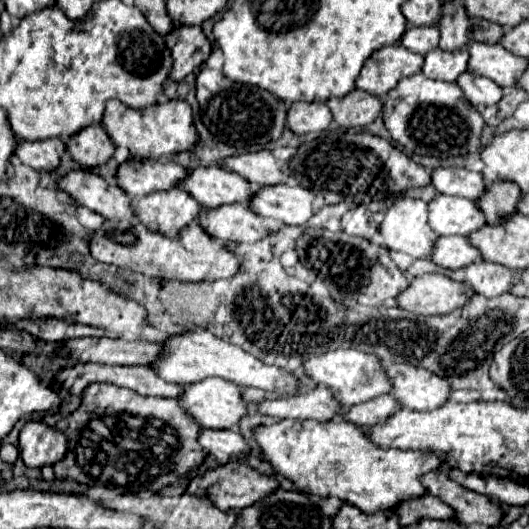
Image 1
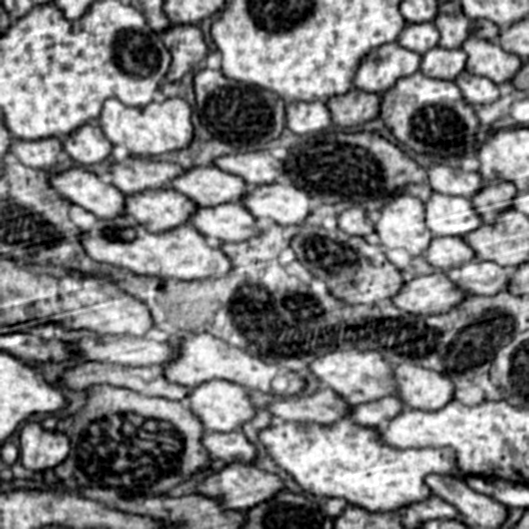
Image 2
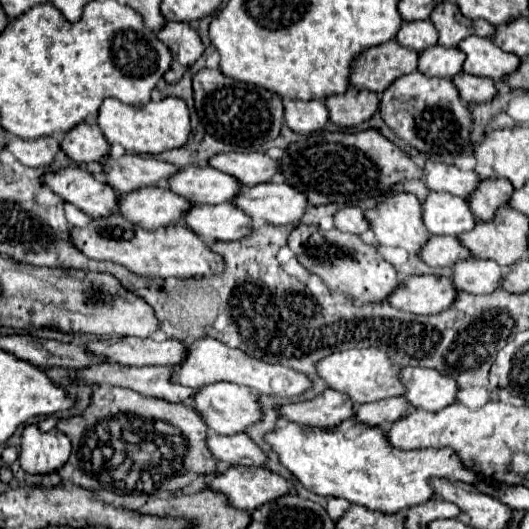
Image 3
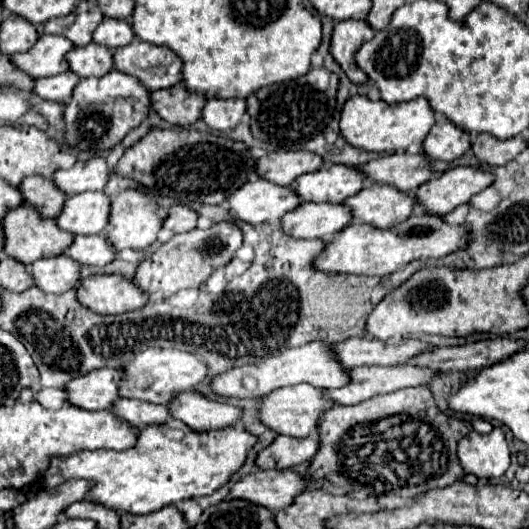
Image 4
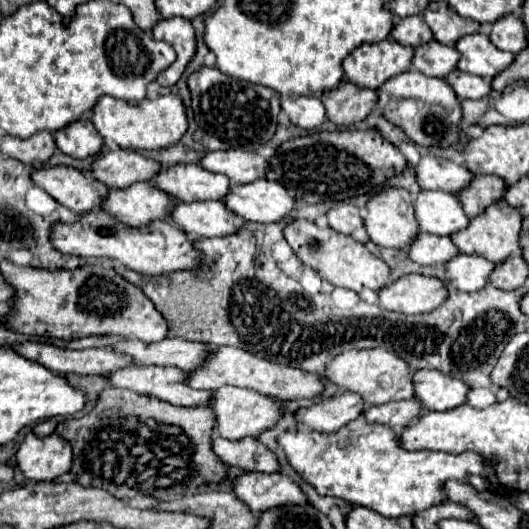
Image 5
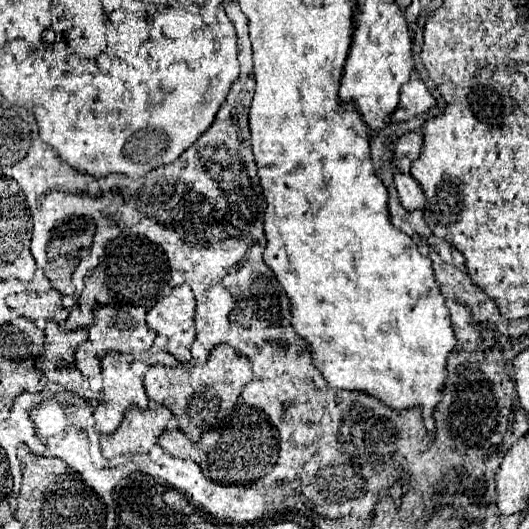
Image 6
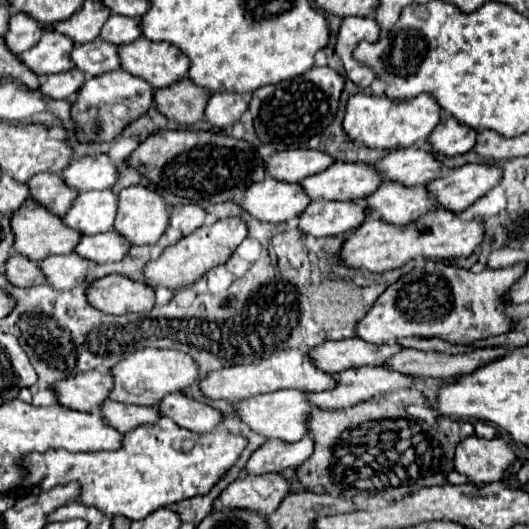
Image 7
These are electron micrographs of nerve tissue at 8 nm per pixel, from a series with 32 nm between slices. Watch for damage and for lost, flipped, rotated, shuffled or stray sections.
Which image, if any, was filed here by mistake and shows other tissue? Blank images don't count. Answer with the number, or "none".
6

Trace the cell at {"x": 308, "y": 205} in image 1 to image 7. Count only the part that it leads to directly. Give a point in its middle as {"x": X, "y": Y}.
{"x": 268, "y": 201}

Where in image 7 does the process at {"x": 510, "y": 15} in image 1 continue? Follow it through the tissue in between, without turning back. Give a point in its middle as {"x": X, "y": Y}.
{"x": 46, "y": 1}

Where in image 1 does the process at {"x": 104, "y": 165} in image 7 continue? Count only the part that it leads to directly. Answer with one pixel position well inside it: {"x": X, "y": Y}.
{"x": 471, "y": 185}

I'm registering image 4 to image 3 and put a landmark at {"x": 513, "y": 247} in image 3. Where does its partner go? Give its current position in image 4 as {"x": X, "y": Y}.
{"x": 15, "y": 247}

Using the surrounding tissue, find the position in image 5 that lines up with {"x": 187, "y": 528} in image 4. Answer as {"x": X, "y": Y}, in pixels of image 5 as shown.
{"x": 341, "y": 528}

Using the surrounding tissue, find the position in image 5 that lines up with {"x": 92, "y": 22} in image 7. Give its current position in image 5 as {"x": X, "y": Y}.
{"x": 436, "y": 22}

